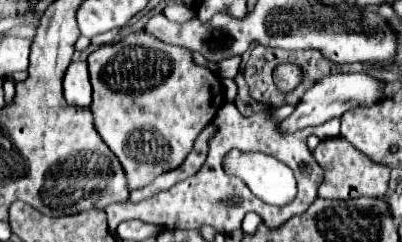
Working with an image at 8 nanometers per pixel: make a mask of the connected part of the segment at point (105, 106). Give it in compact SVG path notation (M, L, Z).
M143 31L131 33L113 45L99 47L87 57L87 63L93 85L91 111L95 129L121 161L129 181L129 189L143 189L157 175L177 169L193 149L197 135L213 121L217 109L223 103L221 81L211 69L197 65L189 49L165 45Z

